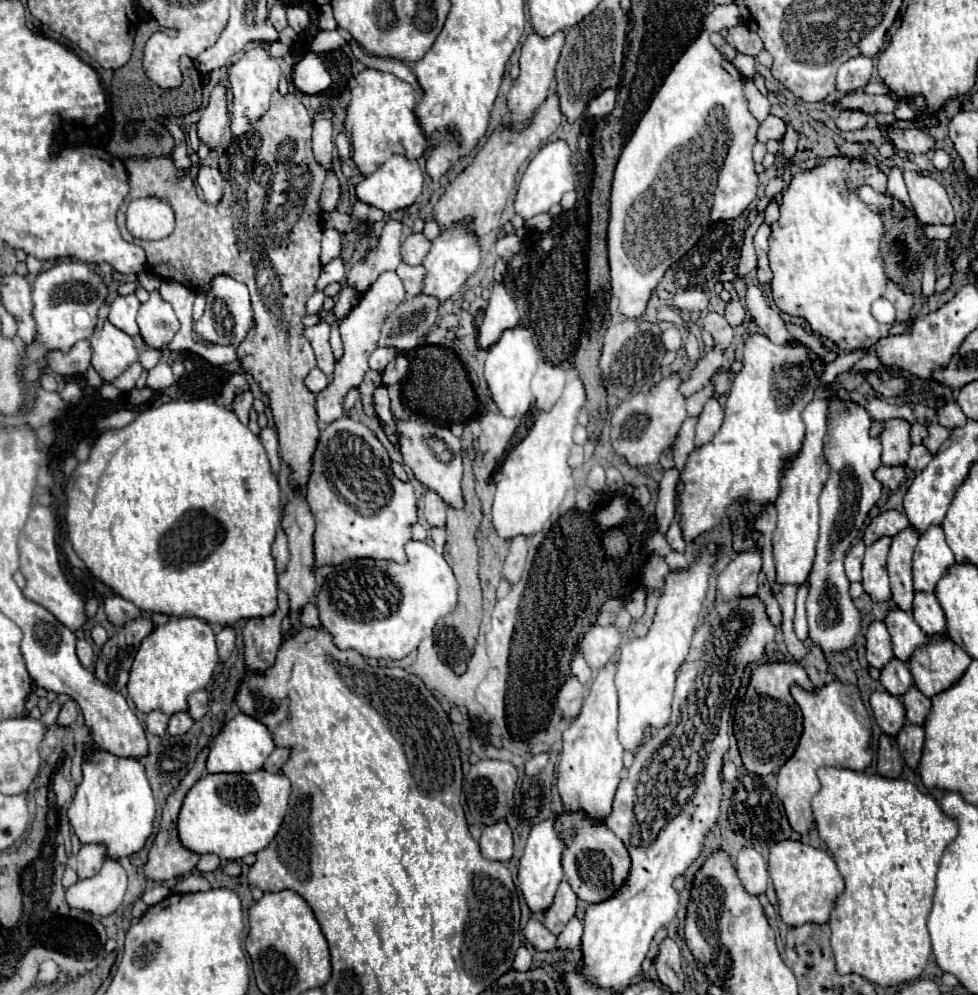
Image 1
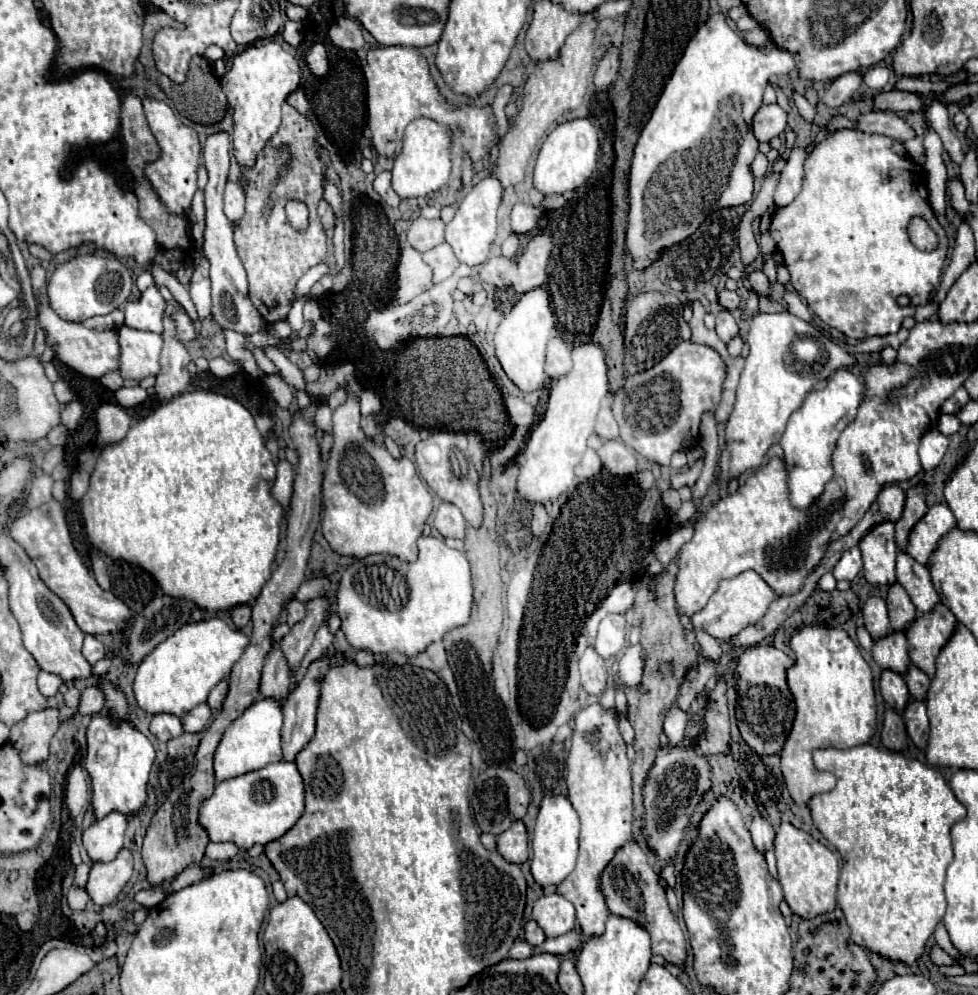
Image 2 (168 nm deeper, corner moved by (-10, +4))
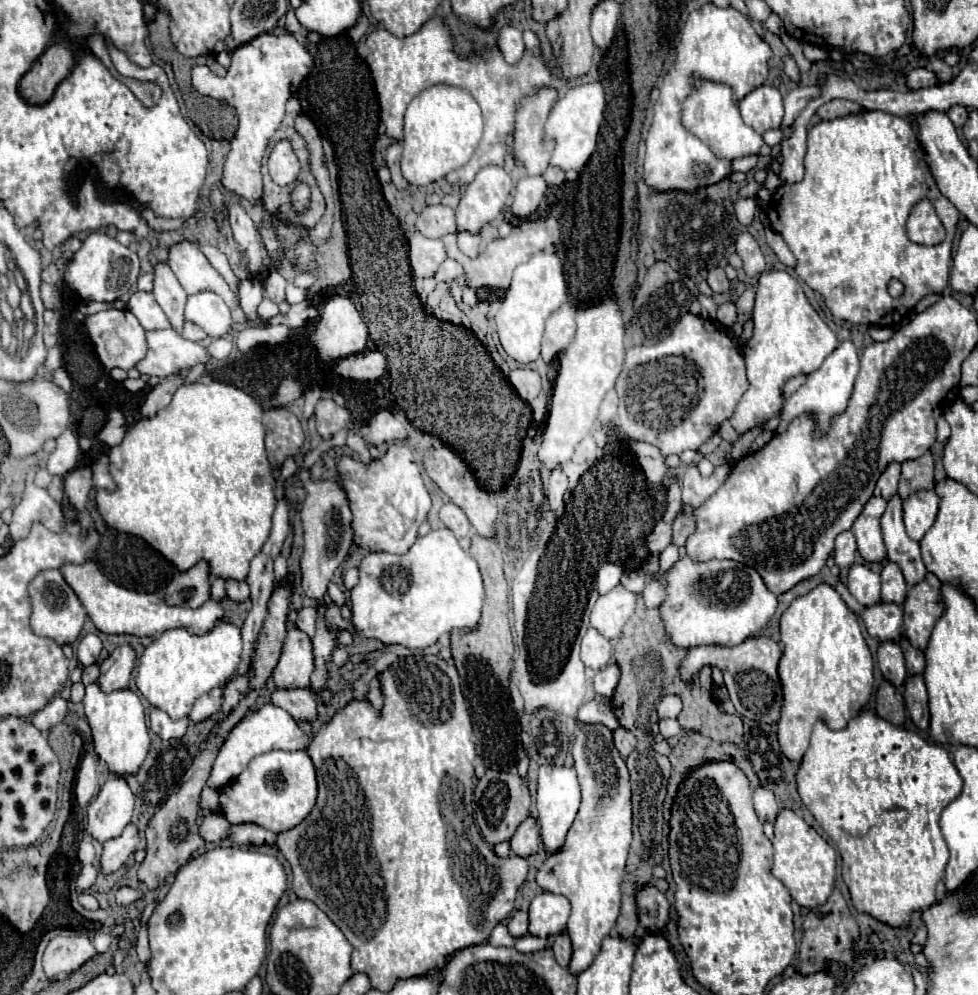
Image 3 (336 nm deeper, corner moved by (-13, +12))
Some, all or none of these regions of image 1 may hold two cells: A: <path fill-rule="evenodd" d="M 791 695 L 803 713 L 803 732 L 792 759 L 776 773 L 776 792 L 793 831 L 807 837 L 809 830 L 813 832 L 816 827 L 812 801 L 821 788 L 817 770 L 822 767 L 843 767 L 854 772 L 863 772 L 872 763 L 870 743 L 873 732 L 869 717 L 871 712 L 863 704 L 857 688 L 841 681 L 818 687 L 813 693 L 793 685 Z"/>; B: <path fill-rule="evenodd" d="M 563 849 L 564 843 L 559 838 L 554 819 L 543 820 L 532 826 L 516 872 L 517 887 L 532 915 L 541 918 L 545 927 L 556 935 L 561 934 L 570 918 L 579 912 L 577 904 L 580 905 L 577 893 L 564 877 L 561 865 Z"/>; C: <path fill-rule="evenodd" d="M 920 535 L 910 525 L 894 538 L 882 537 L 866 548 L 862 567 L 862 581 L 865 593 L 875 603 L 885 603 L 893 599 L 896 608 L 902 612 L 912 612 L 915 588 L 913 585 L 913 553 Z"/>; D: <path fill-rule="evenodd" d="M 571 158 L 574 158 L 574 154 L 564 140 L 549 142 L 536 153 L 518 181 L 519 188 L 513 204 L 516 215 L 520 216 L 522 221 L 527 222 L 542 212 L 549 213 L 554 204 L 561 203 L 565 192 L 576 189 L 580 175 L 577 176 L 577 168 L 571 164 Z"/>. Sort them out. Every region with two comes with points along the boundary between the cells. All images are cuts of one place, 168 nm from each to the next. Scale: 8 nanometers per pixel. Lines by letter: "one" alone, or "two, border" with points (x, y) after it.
A: one
B: two, border (564, 877), (558, 884), (552, 904), (541, 918)
C: two, border (892, 539), (886, 558), (886, 570), (892, 598)
D: one

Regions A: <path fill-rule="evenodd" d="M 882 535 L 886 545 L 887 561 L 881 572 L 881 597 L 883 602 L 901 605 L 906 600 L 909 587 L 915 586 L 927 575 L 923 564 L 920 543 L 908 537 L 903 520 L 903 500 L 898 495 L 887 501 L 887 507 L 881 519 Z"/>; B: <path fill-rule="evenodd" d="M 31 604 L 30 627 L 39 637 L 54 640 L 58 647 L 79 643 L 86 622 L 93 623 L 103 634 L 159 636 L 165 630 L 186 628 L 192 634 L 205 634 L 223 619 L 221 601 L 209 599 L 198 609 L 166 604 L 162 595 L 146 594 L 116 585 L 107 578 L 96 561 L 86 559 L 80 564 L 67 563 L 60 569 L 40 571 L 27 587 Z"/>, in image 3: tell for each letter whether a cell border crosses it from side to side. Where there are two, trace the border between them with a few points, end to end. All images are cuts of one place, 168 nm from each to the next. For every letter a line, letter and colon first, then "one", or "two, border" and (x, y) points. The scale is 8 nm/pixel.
A: two, border (887, 561), (893, 561), (898, 566), (905, 583), (909, 586)
B: two, border (59, 569), (63, 579), (79, 599), (86, 612), (88, 621)

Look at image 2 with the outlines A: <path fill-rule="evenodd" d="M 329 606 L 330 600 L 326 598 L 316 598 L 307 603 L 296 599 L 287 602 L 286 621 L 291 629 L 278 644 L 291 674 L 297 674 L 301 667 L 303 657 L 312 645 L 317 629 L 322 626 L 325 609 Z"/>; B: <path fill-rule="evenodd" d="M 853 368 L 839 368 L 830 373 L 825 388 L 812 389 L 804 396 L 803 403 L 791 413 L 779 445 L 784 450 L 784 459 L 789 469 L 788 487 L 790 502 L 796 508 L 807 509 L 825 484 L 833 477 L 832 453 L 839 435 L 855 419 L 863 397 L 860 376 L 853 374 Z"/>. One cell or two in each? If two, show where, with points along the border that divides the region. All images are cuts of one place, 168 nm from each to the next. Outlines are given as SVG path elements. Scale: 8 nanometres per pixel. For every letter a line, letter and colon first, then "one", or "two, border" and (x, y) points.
A: two, border (304, 603), (305, 616), (291, 627)
B: one

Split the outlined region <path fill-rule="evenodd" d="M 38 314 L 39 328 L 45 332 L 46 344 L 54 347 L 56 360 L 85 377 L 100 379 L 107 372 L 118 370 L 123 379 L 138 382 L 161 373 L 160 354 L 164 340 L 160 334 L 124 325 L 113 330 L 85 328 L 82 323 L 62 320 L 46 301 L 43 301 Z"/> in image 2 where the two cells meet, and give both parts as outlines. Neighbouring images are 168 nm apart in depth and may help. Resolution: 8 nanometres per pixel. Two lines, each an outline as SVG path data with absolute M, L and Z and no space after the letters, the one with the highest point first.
M43 301L38 314L39 328L45 332L46 344L54 347L56 360L62 365L92 379L100 379L107 372L118 370L121 351L118 329L94 330L85 328L82 323L62 320L46 301Z
M124 325L120 326L118 334L121 349L118 372L123 379L138 382L161 373L162 335Z

